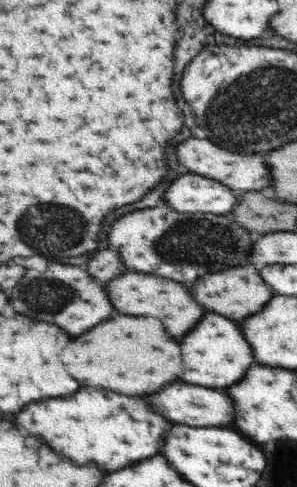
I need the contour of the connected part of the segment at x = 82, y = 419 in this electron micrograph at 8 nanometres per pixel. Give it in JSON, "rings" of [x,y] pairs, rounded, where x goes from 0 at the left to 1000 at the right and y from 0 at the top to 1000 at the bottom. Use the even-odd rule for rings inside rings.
{"rings":[[[276,795],[222,819],[162,819],[88,832],[54,852],[54,873],[88,881],[101,893],[141,897],[189,930],[222,934],[263,955],[323,947],[343,965],[397,967],[539,934],[559,885],[572,885],[586,869],[532,852],[485,815],[431,815],[384,803]]]}

